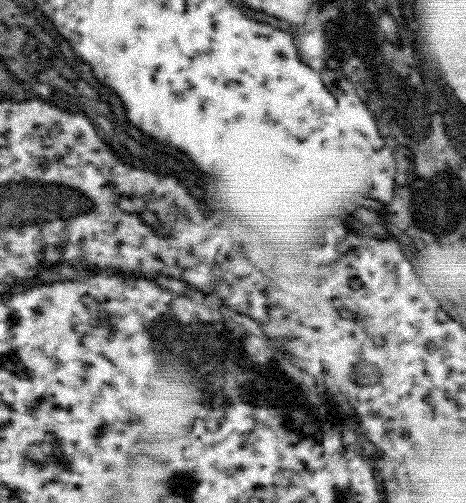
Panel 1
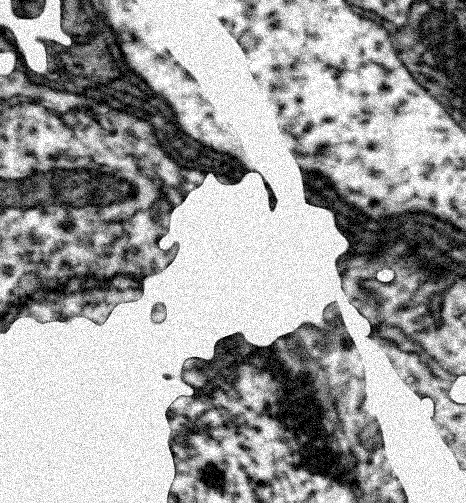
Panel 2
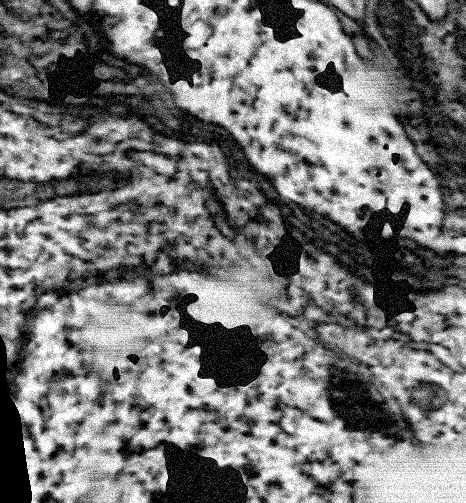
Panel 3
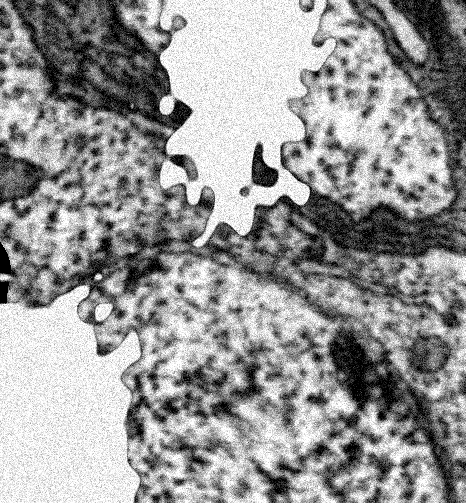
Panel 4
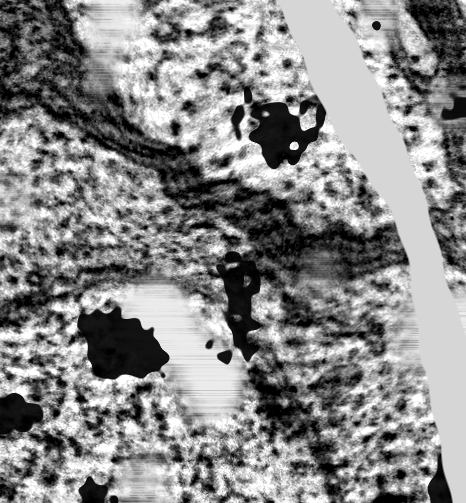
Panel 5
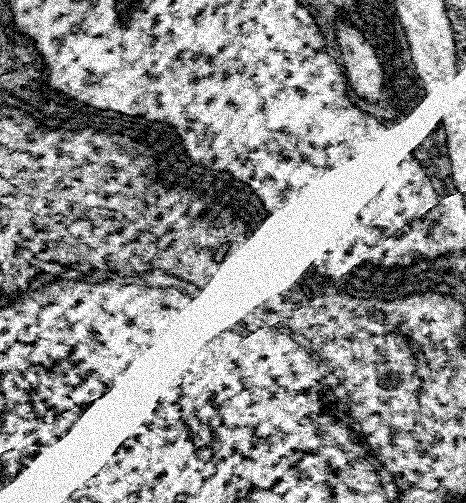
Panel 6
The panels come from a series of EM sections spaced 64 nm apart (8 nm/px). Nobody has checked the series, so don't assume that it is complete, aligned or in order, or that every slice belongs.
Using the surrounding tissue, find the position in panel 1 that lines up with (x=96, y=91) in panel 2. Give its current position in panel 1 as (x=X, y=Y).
(x=35, y=101)

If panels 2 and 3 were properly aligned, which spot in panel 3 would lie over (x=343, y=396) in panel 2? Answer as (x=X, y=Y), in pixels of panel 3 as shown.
(x=390, y=370)

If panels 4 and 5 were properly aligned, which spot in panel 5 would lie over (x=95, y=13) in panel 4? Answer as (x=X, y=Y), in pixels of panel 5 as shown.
(x=58, y=21)

